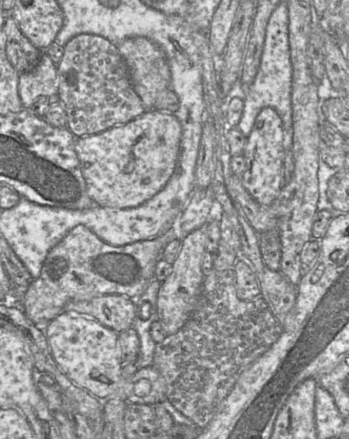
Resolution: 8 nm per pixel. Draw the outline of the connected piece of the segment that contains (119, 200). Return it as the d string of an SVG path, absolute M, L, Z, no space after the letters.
M147 109L137 118L100 133L76 138L86 190L101 207L136 207L158 193L171 177L177 161L182 128L173 113Z

